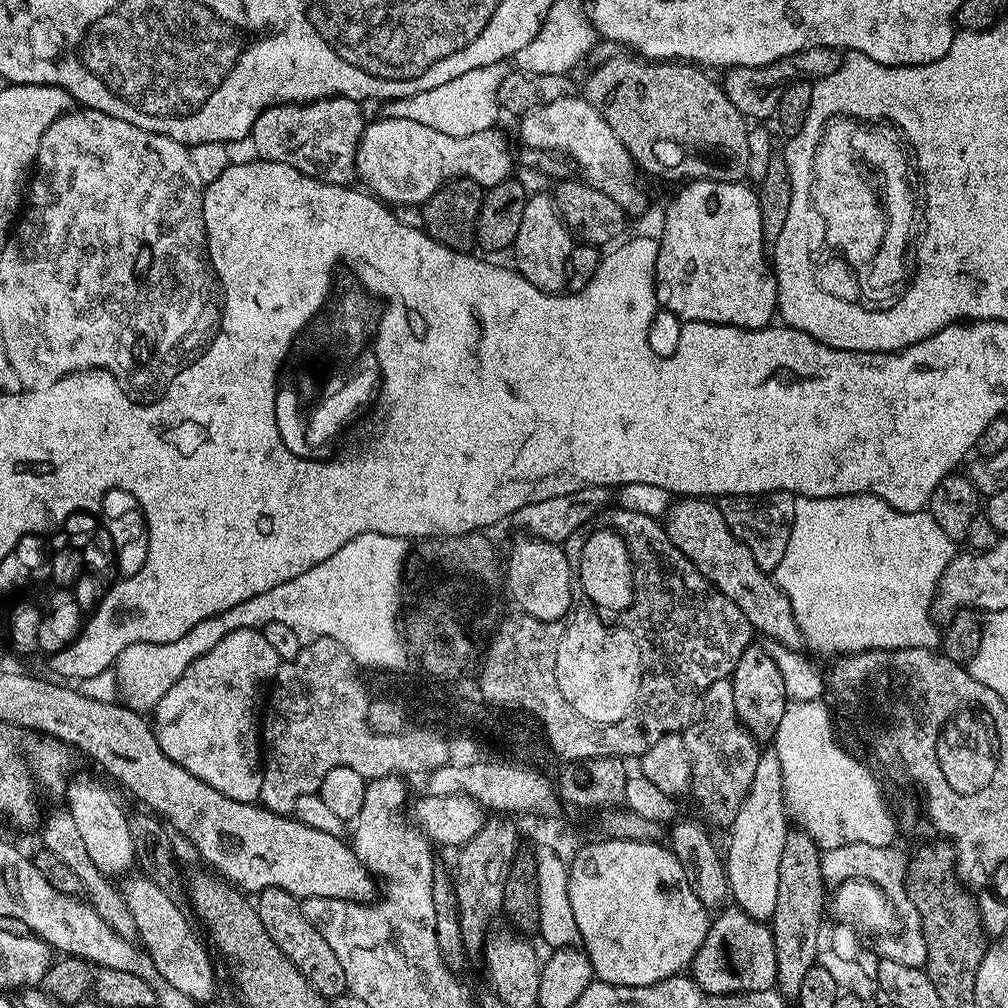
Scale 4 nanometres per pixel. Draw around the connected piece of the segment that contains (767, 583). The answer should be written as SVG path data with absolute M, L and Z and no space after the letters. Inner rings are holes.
M680 498L675 503L668 512L668 520L663 521L664 533L670 542L674 542L674 546L698 566L700 573L746 614L757 633L762 632L769 636L769 641L786 648L799 649L802 637L790 598L786 598L775 579L754 562L754 554L750 554L747 546L734 538L730 526L726 526L726 518L722 518L719 503L708 498Z

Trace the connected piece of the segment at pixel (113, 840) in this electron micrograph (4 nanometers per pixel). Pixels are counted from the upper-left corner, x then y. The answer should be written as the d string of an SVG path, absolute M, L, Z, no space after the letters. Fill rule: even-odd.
M76 773L65 785L66 808L74 820L85 847L97 869L107 876L122 874L135 865L135 852L130 837L126 812L116 802L111 792L98 780L88 774Z

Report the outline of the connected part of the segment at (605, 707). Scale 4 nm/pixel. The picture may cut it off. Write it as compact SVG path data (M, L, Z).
M577 611L565 628L563 625L556 641L554 672L558 690L591 724L616 723L626 718L640 689L640 674L634 670L634 634L626 626L607 624L602 617L596 612L581 616Z

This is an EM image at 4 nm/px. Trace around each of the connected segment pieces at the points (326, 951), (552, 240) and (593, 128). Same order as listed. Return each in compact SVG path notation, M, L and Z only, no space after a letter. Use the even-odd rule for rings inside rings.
M267 888L255 897L254 907L258 918L262 918L262 926L266 930L266 934L270 934L270 938L274 938L274 946L278 946L280 953L288 956L290 962L294 962L294 966L298 966L298 970L314 986L314 990L318 990L325 998L345 995L348 983L342 974L342 962L338 962L338 958L334 958L334 950L330 950L326 938L322 938L322 934L318 934L318 930L310 923L304 912L304 904L297 897L281 888Z
M540 192L537 196L529 195L522 210L522 222L518 225L518 234L514 245L516 271L526 278L538 290L560 294L565 291L566 262L570 258L570 250L574 247L574 237L568 230L568 225L560 217L558 205L551 195Z
M583 95L558 98L558 102L550 102L550 106L538 106L538 110L530 110L519 117L518 124L520 124L520 136L524 139L522 142L524 148L554 152L567 158L575 167L577 164L581 172L579 175L587 183L602 190L602 194L610 194L610 198L614 198L614 202L618 202L618 206L622 206L622 210L629 217L636 216L643 210L644 192L640 189L639 178L636 177L636 172L638 173L636 161L632 159L626 146L622 146L618 134L614 134L614 130L606 126L602 114L598 114L598 110L594 110L594 106L590 106L590 102L584 99Z

